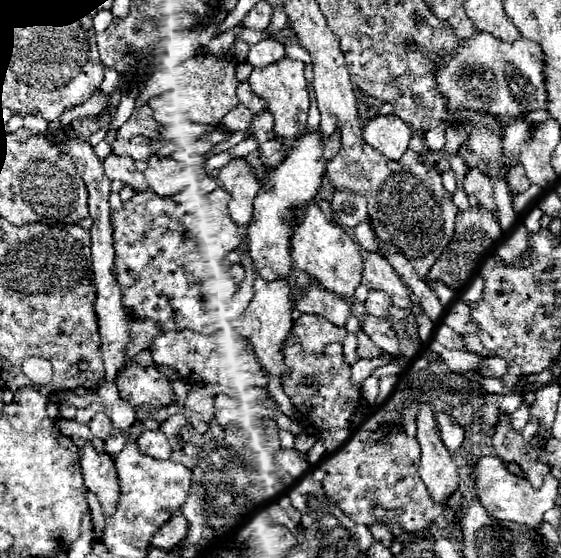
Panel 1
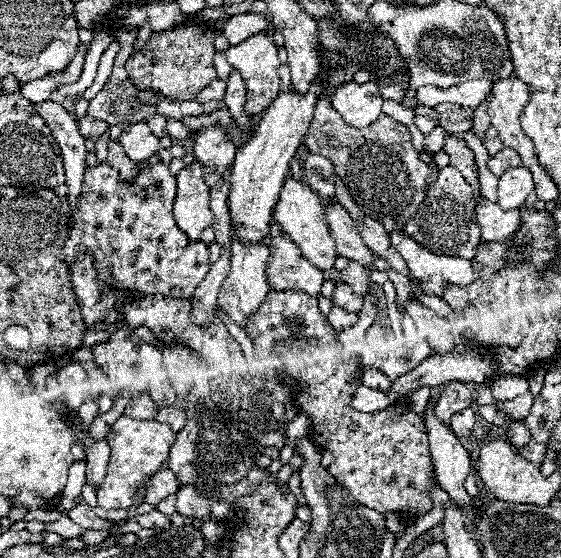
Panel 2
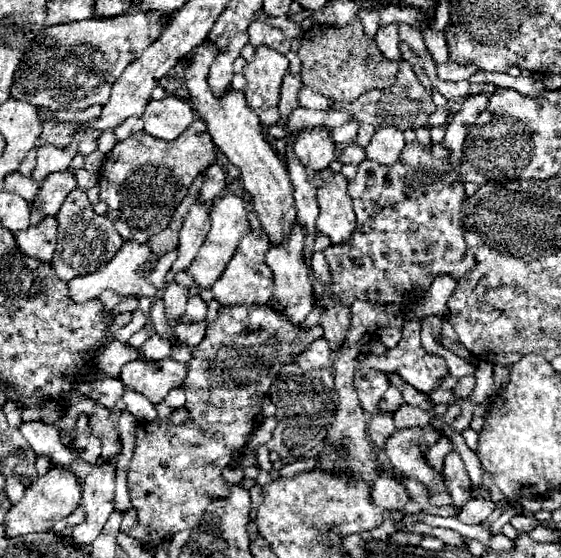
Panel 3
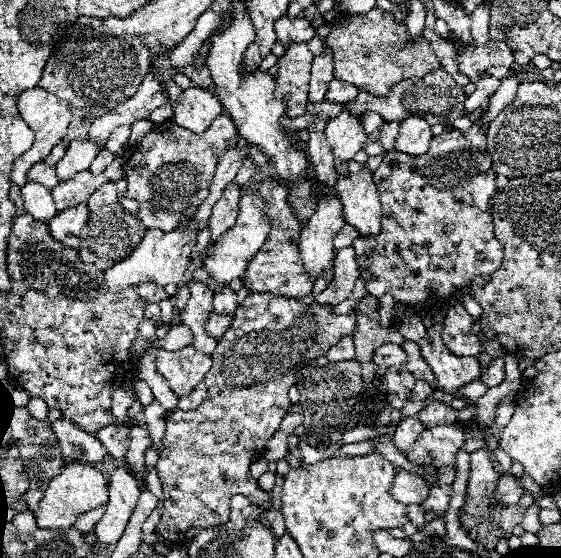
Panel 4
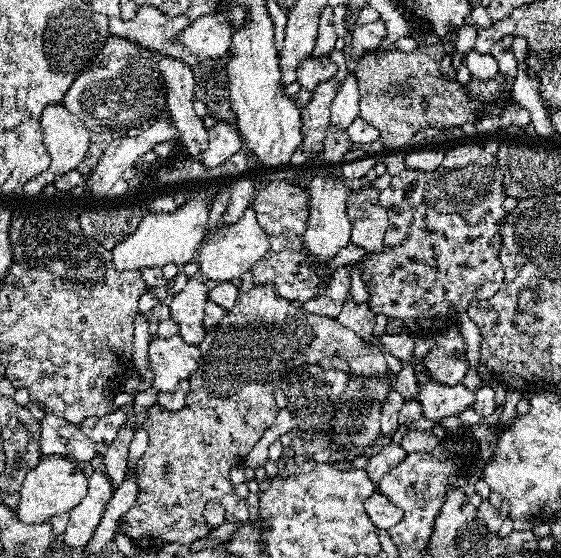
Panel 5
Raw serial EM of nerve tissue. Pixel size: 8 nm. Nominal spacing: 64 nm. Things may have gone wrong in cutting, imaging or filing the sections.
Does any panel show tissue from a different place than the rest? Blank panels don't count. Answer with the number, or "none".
none

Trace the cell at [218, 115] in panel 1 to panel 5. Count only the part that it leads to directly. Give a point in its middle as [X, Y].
[398, 94]

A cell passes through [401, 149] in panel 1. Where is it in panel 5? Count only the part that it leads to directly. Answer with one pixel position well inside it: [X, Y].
[223, 142]

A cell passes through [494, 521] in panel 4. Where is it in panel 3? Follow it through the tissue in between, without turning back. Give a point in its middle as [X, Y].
[458, 484]

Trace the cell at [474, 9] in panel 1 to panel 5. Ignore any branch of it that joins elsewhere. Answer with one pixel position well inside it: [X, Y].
[147, 29]

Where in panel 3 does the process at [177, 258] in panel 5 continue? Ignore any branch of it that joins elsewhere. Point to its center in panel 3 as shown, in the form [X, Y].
[119, 275]

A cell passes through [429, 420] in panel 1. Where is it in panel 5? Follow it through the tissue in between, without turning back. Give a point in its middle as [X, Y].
[85, 517]

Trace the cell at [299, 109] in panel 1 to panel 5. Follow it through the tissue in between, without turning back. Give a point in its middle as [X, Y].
[315, 114]

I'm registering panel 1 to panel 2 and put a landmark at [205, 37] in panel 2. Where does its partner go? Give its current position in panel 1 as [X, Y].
[229, 63]

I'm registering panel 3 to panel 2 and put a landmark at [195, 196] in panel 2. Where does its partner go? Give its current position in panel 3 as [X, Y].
[332, 203]

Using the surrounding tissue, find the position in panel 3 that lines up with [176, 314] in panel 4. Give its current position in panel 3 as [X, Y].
[150, 322]

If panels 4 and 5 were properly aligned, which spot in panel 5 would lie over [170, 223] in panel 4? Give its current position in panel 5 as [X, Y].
[174, 210]

